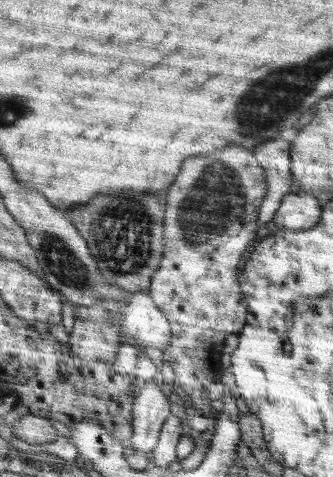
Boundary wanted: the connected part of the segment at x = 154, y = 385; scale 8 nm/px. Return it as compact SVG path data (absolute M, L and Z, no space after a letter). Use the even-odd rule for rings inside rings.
M150 381L140 386L133 405L133 436L130 438L133 449L147 454L154 450L162 426L171 414L168 391L161 382Z

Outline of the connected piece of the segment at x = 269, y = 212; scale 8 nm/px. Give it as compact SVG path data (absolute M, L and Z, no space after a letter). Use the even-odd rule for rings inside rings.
M273 138L254 147L254 153L266 177L267 194L260 209L261 223L266 224L276 216L284 195L295 189L294 180L290 180L290 142L284 138Z

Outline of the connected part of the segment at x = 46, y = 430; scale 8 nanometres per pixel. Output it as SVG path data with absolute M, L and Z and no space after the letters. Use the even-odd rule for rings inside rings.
M28 413L17 419L13 426L14 435L29 444L48 444L57 440L61 431L59 426L47 418Z

